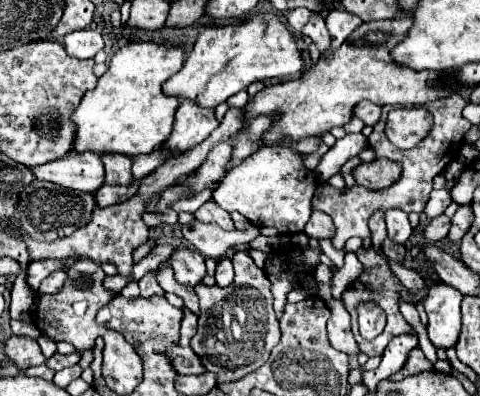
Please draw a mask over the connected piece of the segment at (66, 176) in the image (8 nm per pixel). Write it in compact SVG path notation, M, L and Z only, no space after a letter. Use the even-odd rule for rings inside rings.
M70 152L60 160L30 166L38 180L48 180L64 188L94 194L104 184L102 162L94 152Z

